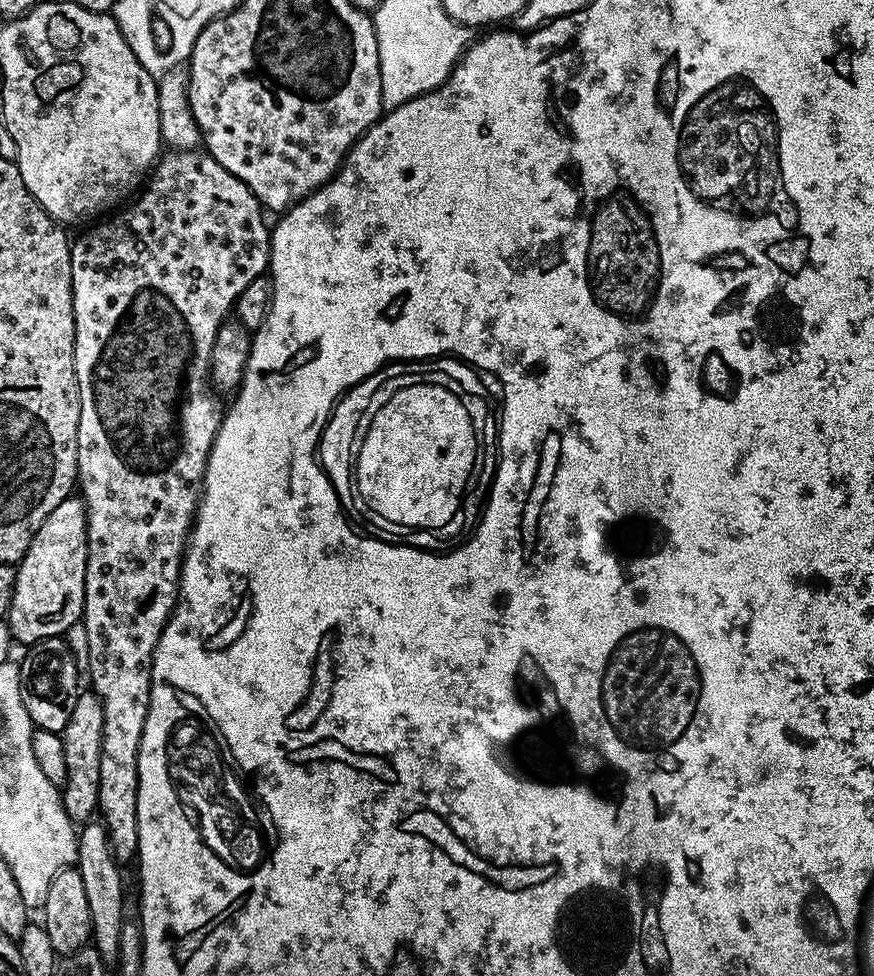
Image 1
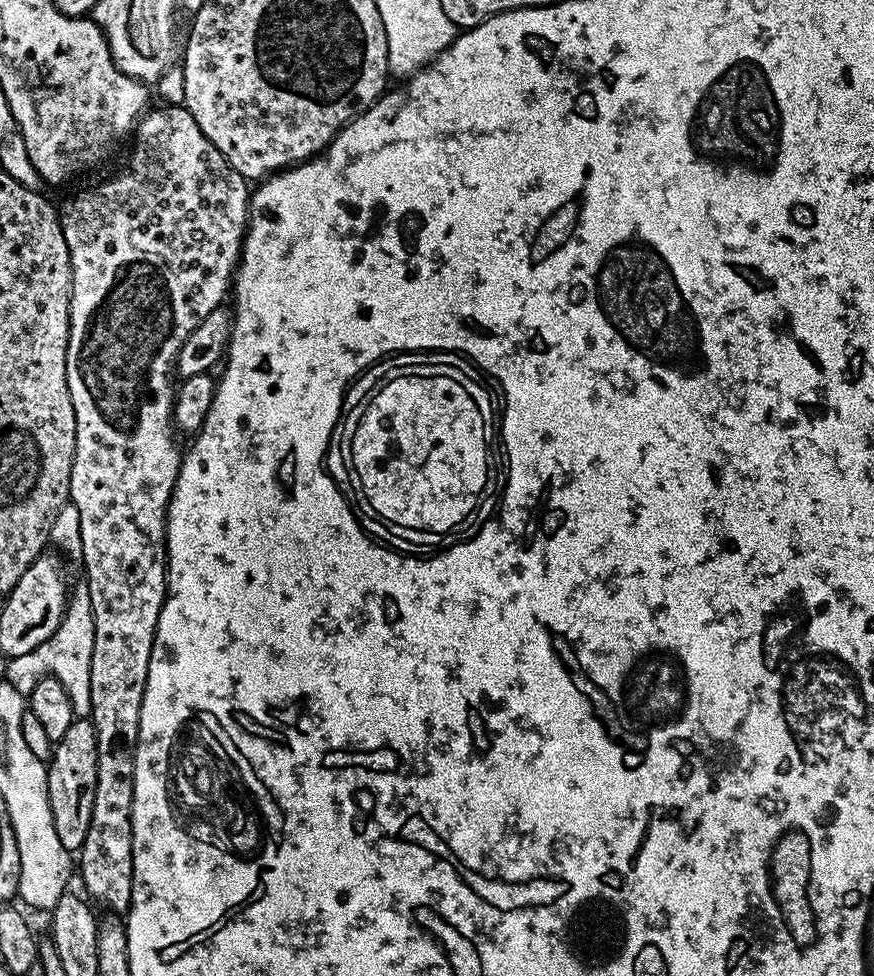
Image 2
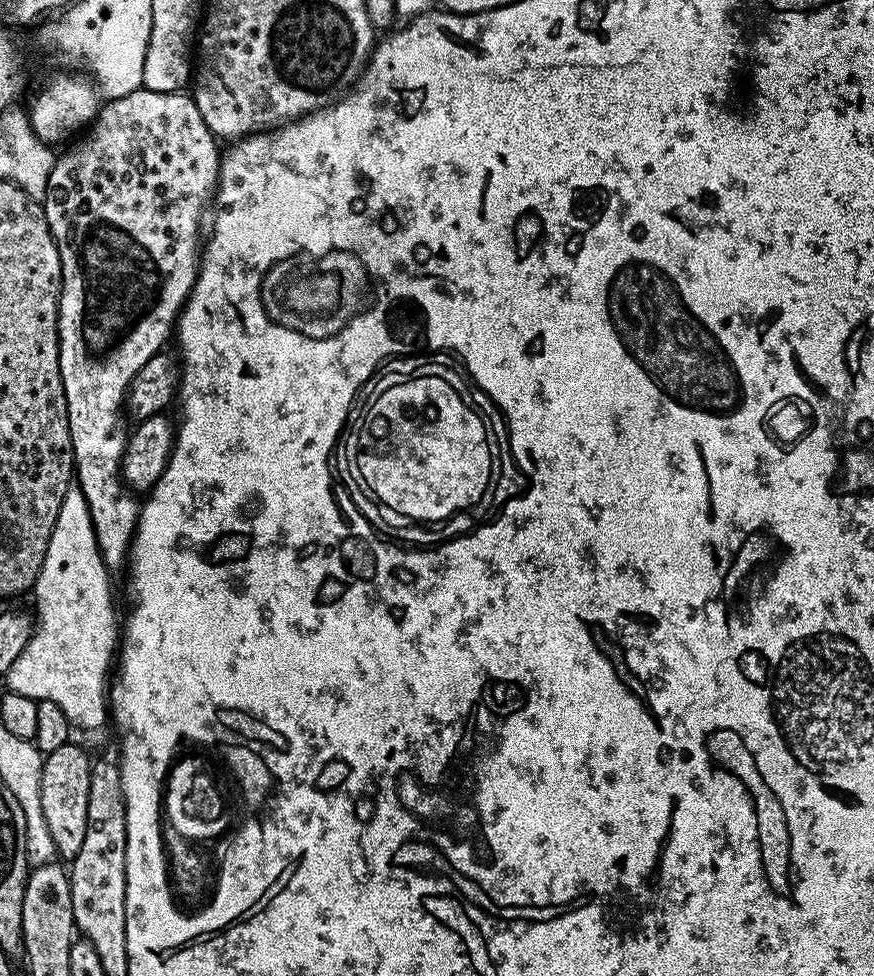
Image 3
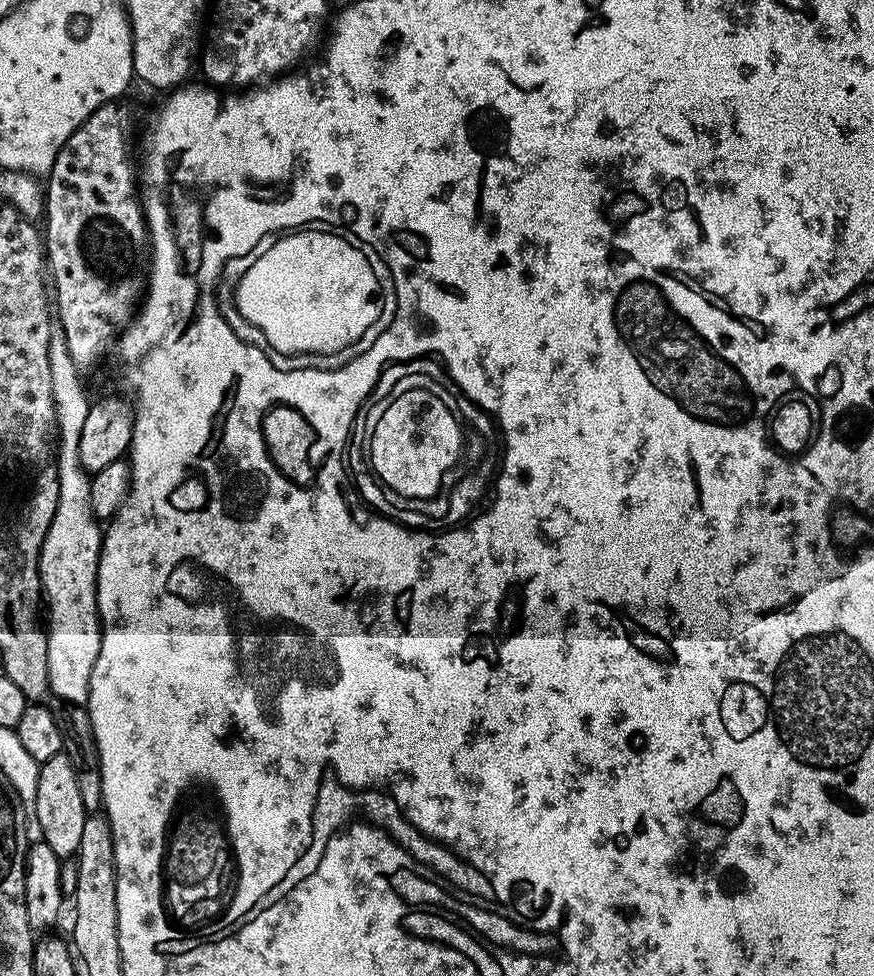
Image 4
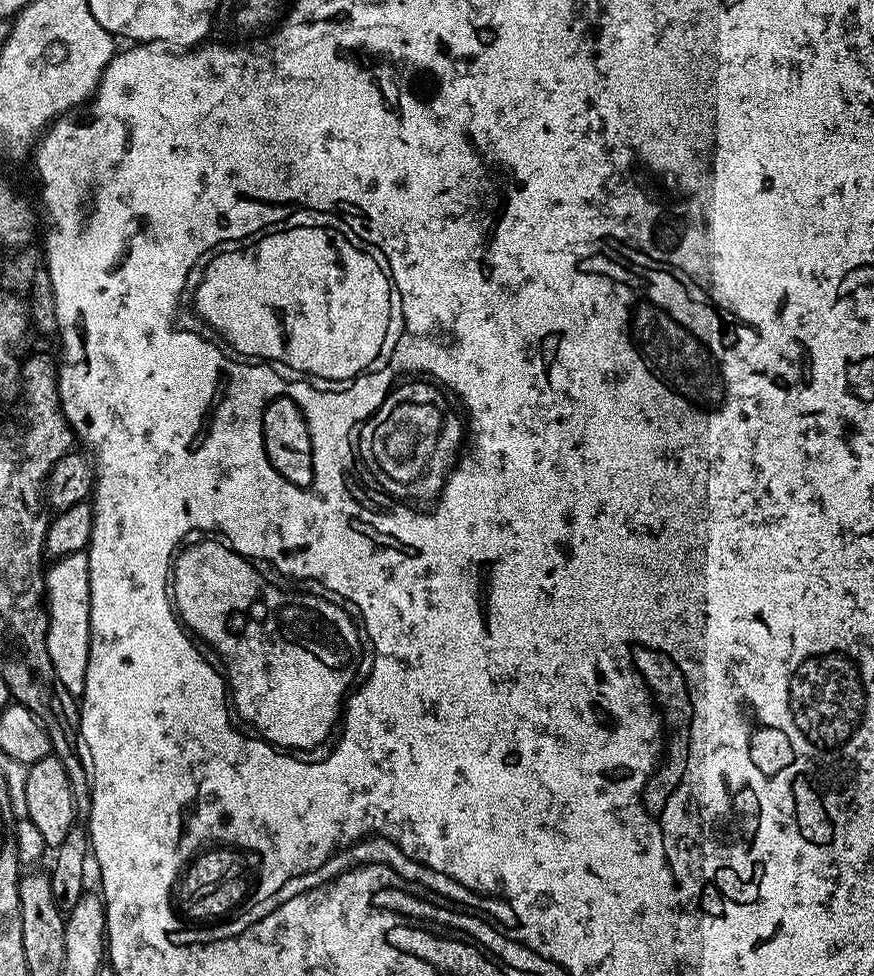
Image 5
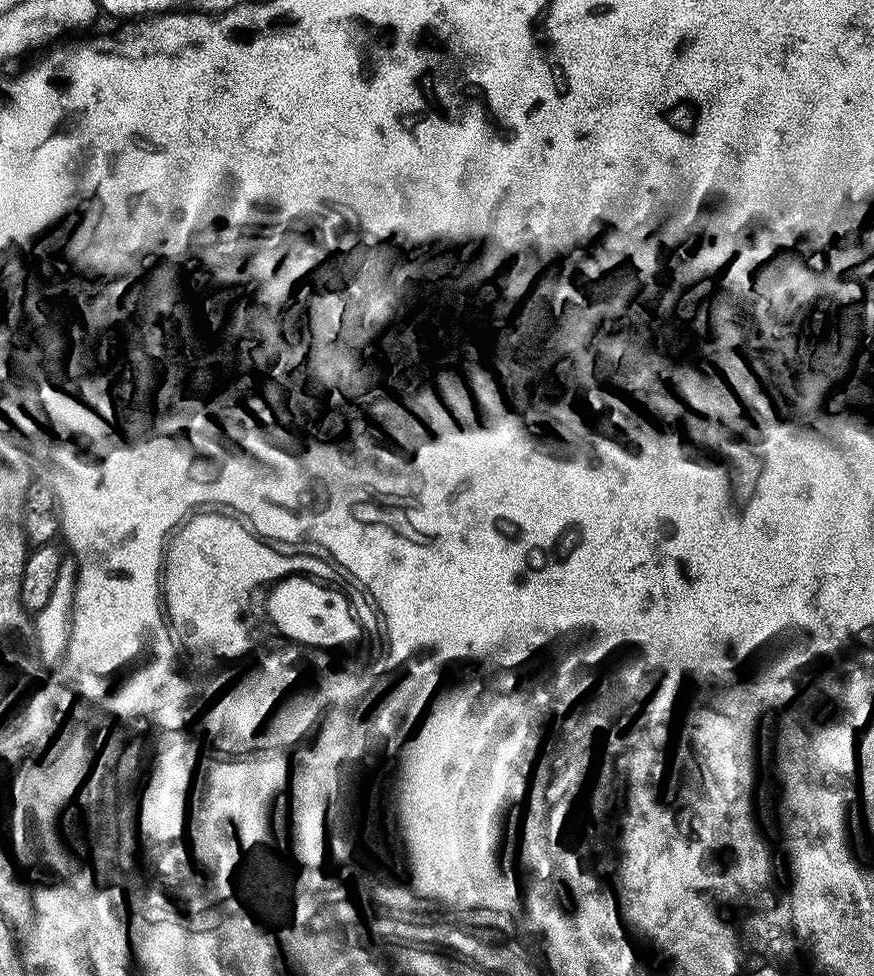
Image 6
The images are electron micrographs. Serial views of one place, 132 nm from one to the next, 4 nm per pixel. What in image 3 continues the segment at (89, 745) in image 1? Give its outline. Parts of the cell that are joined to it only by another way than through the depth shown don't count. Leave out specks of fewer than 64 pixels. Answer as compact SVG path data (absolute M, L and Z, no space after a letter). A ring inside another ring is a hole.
M75 742L58 746L58 750L44 756L42 766L42 818L46 818L46 830L50 830L50 838L54 838L56 856L61 861L70 862L82 850L82 841L86 839L86 806L90 803L90 774L93 757L87 756Z

